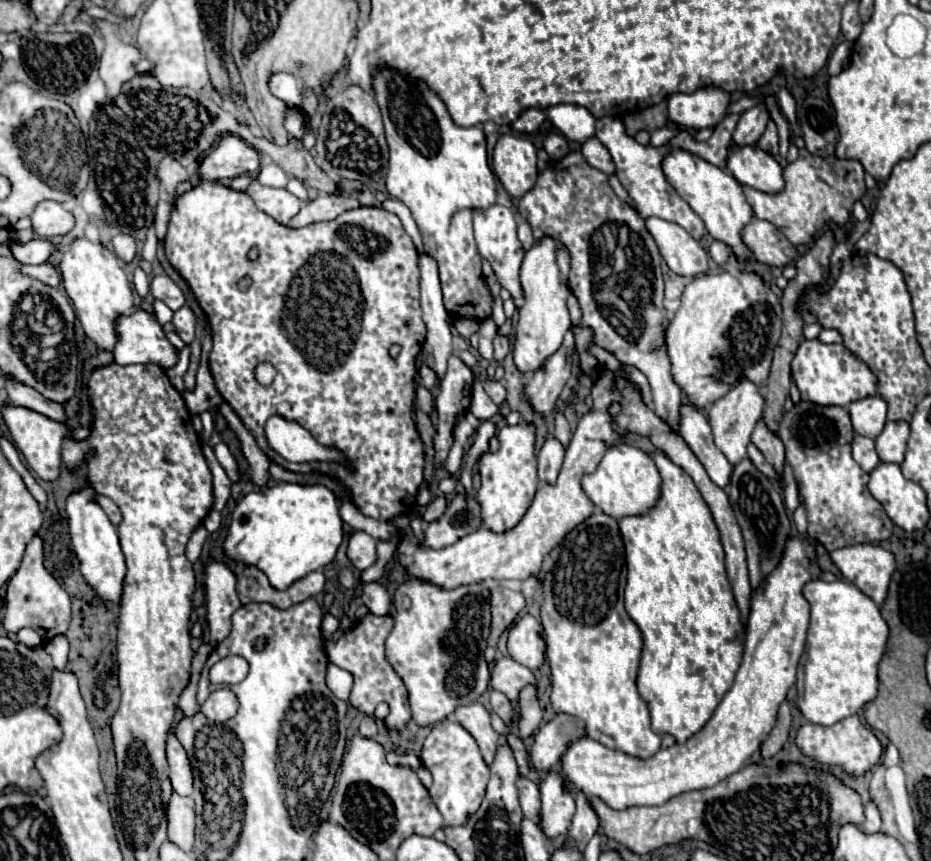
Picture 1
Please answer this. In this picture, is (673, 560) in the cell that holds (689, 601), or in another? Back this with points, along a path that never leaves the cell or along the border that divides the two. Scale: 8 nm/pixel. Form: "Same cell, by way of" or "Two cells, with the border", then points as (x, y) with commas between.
Same cell, by way of (683, 593)

